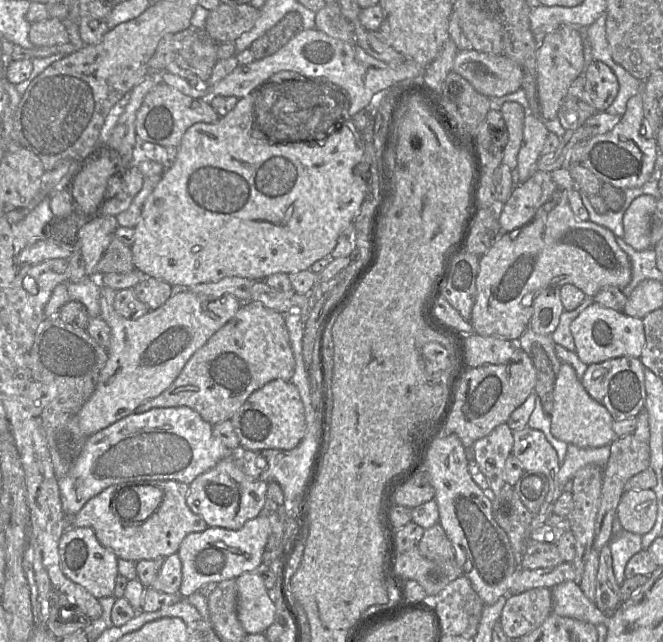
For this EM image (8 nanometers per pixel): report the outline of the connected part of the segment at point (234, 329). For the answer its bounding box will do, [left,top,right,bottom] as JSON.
[134,302,295,425]

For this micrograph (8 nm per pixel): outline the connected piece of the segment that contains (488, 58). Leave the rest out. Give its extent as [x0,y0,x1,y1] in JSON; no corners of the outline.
[453,49,521,97]

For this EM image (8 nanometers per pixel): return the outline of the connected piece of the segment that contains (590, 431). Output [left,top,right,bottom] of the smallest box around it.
[550,363,618,448]

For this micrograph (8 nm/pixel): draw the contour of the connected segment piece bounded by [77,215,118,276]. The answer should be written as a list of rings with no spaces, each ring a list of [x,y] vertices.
[[[96,215],[79,230],[77,248],[84,262],[86,276],[94,276],[95,267],[117,227],[116,217]]]

